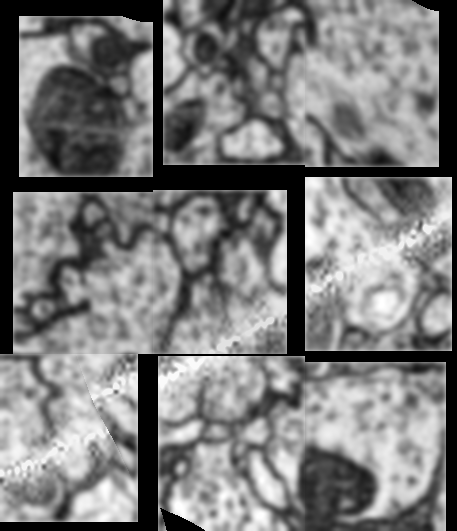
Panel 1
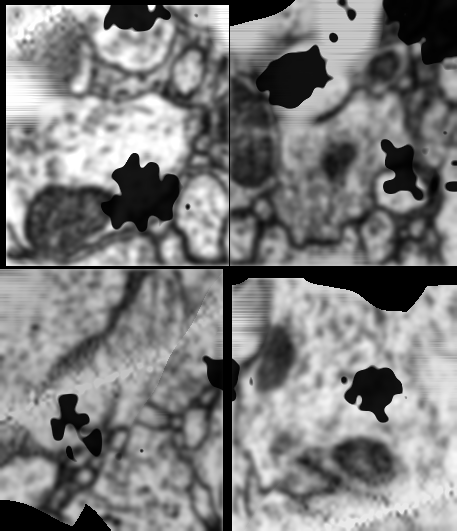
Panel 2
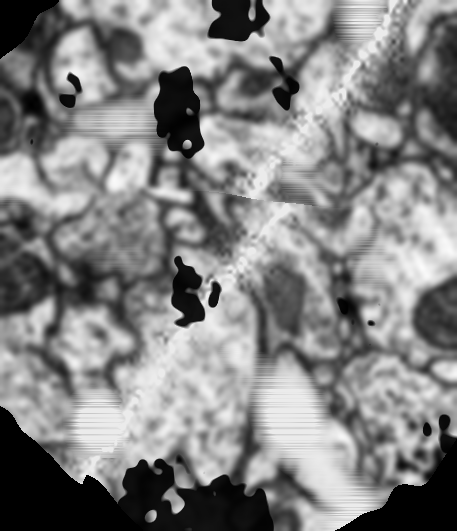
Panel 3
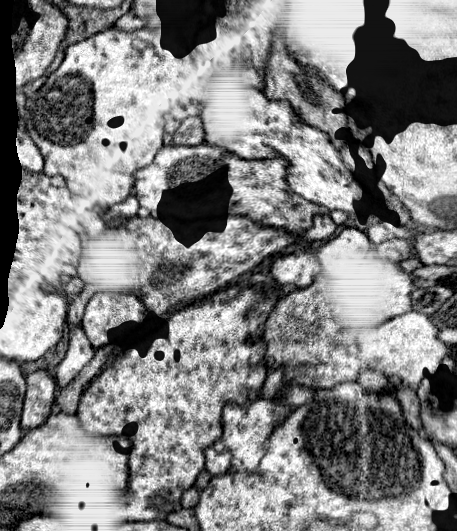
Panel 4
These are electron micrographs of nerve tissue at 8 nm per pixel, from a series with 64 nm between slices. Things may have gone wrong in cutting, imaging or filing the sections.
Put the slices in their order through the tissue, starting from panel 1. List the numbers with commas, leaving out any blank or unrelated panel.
1, 2, 4, 3

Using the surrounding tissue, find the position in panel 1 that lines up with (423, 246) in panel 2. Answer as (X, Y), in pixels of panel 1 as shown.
(247, 234)

